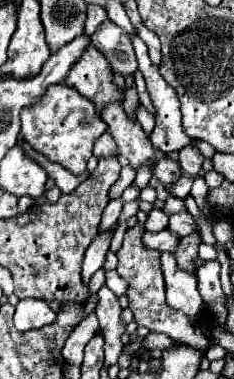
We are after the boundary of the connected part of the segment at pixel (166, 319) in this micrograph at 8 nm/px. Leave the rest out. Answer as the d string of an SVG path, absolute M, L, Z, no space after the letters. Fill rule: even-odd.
M137 224L135 228L129 228L127 234L125 234L125 240L123 240L123 246L117 252L117 258L119 258L117 272L129 284L125 296L129 298L129 308L135 314L137 326L145 326L151 332L167 334L173 340L181 340L183 344L205 352L211 346L209 338L195 326L195 322L189 316L167 306L167 302L165 302L165 282L163 282L163 272L161 272L161 264L159 264L159 252L143 246L141 232L143 232L141 224Z

